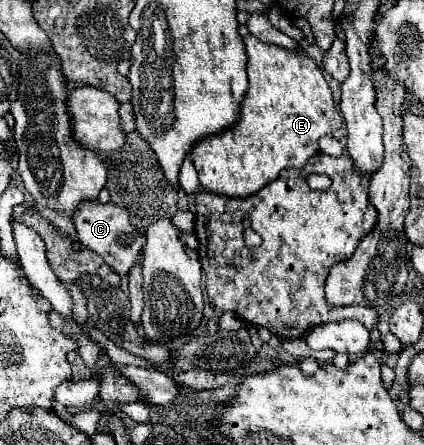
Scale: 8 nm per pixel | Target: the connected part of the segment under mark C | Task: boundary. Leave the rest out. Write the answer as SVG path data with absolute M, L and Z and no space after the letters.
M86 201L76 209L72 215L78 241L82 247L98 253L106 263L124 263L124 271L128 273L132 265L138 261L138 253L144 245L142 235L136 231L136 227L128 219L128 211L124 207L116 207L112 203L100 203L100 201Z

